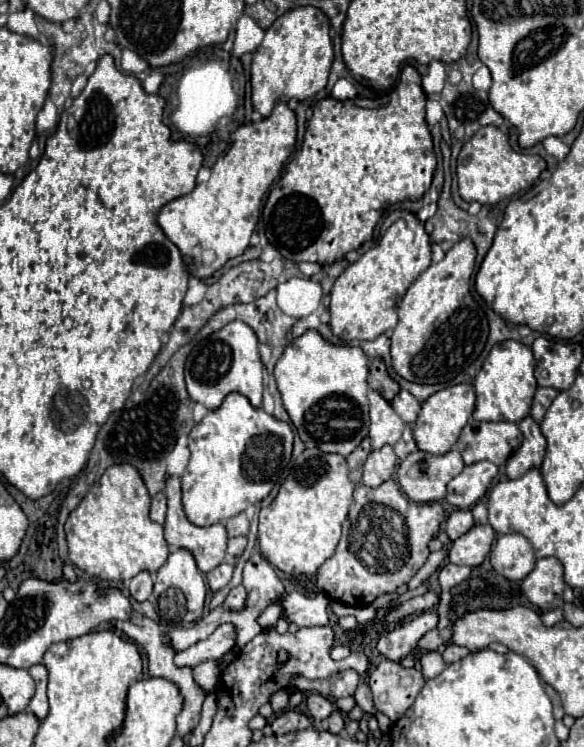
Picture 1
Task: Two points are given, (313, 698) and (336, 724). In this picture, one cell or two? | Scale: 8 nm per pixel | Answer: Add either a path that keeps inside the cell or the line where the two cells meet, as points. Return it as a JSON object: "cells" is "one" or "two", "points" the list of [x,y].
{"cells":"two","points":[[319,724],[326,717],[329,717],[335,708]]}

